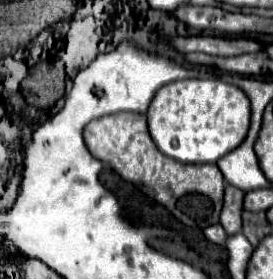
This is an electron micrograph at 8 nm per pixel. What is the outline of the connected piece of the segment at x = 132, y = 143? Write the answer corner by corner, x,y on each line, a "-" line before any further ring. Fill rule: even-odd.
116,113
94,119
84,129
84,141
96,159
108,163
122,179
134,183
148,197
156,199
184,225
206,229
206,225
214,225
220,221
224,201
224,177
218,165
186,165
160,153
148,133
148,123
144,115

